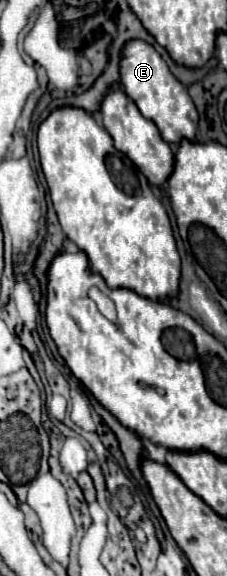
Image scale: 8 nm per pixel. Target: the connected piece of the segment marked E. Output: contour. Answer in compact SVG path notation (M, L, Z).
M143 40L127 42L121 60L121 82L125 94L135 102L139 112L157 126L161 138L167 144L179 144L179 138L195 142L197 124L199 124L197 108L189 98L185 86L169 72L165 60L155 52L155 48L151 48Z

